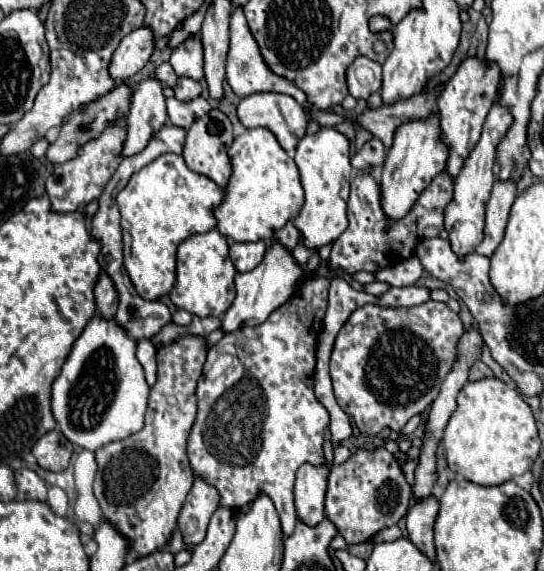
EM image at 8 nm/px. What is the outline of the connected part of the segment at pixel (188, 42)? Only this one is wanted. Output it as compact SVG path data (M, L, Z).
M191 35L187 37L181 45L173 49L173 55L169 59L177 75L183 77L193 77L193 79L203 79L203 45L201 45L201 35Z

